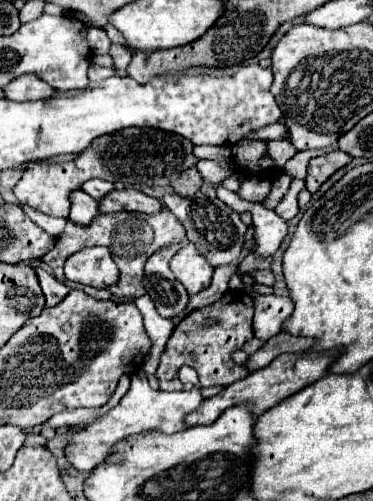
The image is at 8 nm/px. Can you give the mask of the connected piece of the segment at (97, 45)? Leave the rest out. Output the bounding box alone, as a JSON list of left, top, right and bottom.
[88,26,110,54]

